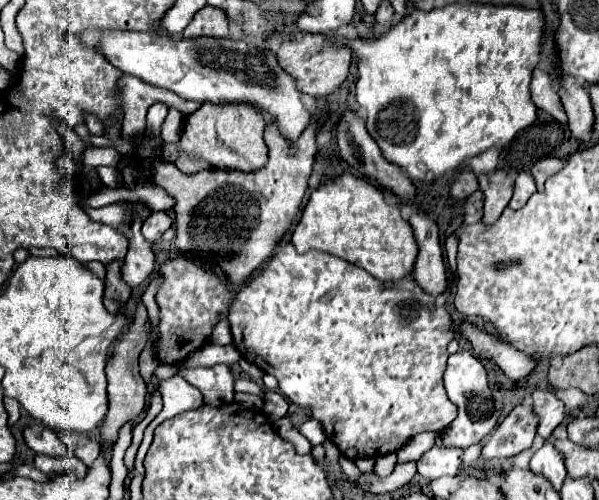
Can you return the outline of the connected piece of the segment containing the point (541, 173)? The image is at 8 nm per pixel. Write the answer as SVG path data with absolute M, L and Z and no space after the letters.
M557 157L539 159L539 161L531 167L531 175L533 175L535 183L537 183L537 191L541 191L541 189L543 189L543 183L547 181L547 177L559 173L559 171L563 169L563 165L565 165L565 163L563 163L561 159L557 159Z

